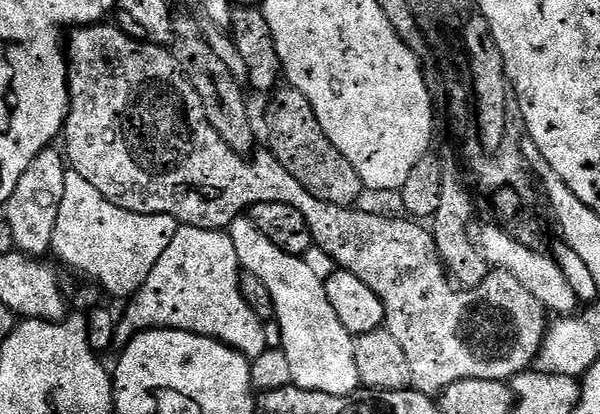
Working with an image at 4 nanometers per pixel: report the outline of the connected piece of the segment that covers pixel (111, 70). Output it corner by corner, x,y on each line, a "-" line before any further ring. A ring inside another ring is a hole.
115,24
81,26
71,34
72,39
66,42
68,115
62,131
62,142
65,142
62,150
71,173
82,176
86,184
94,184
110,204
118,204
118,208
126,208
126,212
174,216
180,226
207,230
224,230
254,204
277,202
298,208
298,212
306,216
306,224
310,224
313,243
321,246
339,269
358,276
358,280
382,300
383,329
398,340
410,363
411,389
426,395
439,395
458,380
508,382
535,363
550,322
544,319
544,307
510,276
510,272
493,269
478,288
457,289
440,262
431,229
424,227
423,230
419,221
404,216
383,218
380,214
367,214
361,208
326,204
326,200
310,196
310,192
278,164
271,150
257,149
249,158
231,150
222,136
214,132
210,120
206,120
206,108
182,68
178,68
171,49
140,42

